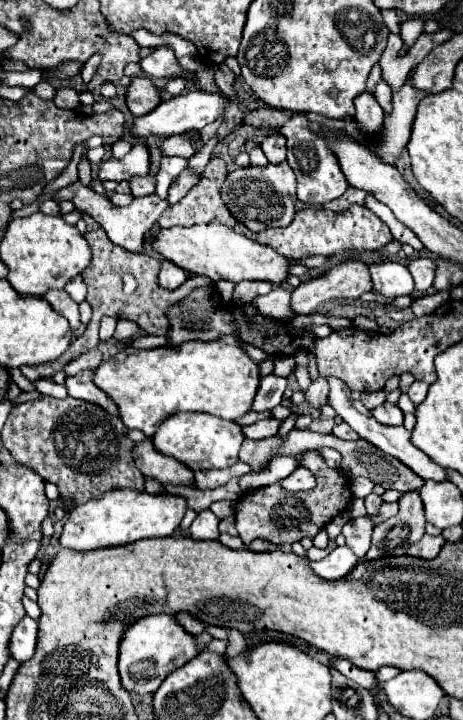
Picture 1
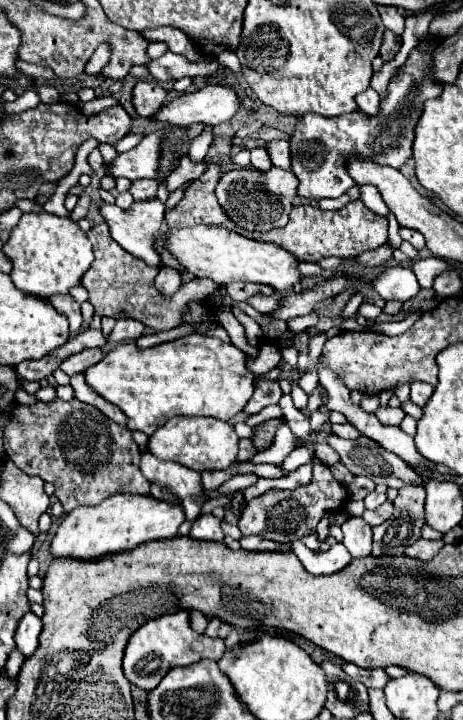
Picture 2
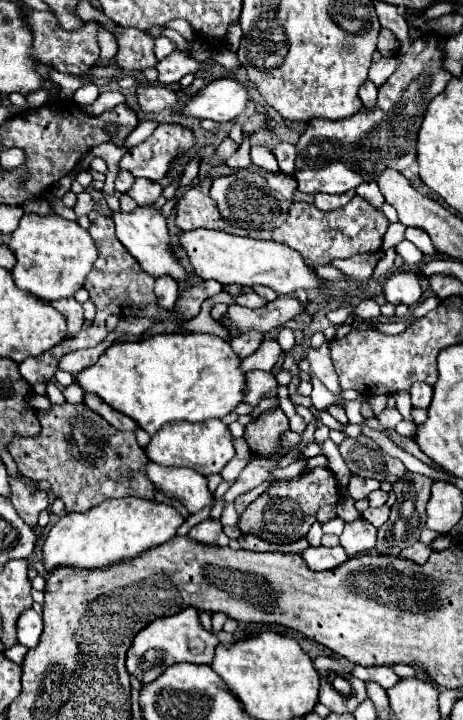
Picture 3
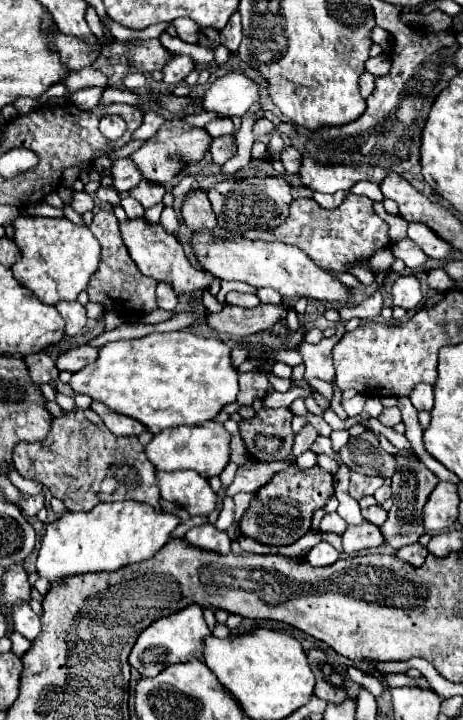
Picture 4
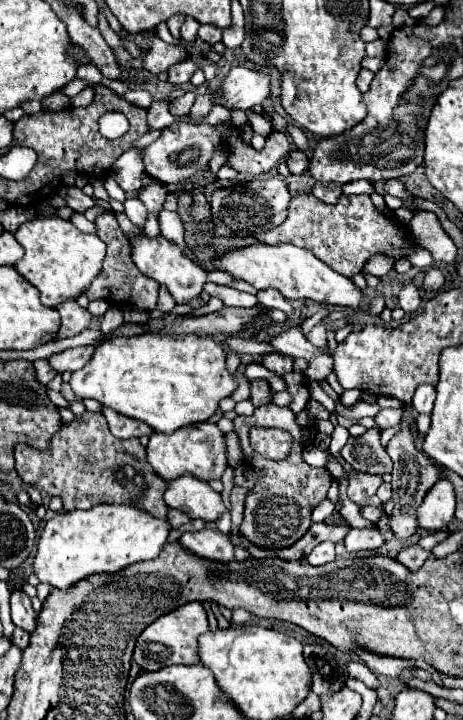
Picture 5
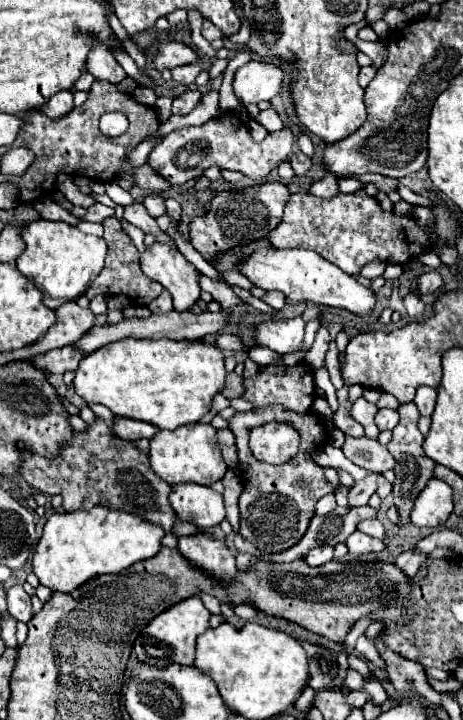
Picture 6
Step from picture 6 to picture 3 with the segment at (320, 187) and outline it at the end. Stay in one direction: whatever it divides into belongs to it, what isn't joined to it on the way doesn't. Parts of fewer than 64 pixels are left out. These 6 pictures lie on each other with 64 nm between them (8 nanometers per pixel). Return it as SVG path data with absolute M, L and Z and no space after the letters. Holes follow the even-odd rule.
M348 190L348 192L340 194L340 196L316 194L316 196L314 196L314 204L316 204L320 210L336 210L336 208L342 208L346 202L350 202L354 194L356 194L356 190Z

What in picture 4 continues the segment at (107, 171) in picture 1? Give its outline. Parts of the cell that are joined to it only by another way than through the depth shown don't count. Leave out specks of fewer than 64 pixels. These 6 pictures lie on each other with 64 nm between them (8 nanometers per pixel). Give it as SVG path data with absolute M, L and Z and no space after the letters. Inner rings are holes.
M166 120L150 140L146 140L136 152L130 154L130 160L136 164L136 168L144 178L164 184L172 180L186 164L202 160L208 146L210 146L210 134L204 128L190 126L184 120Z

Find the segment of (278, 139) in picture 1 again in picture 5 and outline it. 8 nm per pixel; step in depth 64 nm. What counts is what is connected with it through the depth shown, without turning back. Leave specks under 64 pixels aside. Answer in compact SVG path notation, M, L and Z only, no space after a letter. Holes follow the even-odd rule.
M292 150L292 152L286 156L286 164L288 164L288 170L290 170L292 174L304 174L304 172L306 172L308 158L306 158L304 152L300 152L300 150Z

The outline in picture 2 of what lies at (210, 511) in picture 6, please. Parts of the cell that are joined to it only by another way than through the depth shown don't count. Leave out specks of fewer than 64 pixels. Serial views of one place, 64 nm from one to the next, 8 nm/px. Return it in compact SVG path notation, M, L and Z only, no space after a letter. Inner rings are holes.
M148 448L142 450L140 470L144 478L150 482L168 488L174 496L178 496L184 504L186 520L194 522L200 516L204 504L204 488L200 486L200 474L192 472L192 468L184 468L176 462L158 460Z

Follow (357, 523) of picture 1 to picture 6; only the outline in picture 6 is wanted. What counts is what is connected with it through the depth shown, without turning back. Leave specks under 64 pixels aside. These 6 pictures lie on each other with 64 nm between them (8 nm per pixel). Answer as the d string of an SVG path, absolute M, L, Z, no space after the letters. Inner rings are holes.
M356 530L354 534L348 536L346 540L346 546L350 550L350 554L376 554L376 552L382 552L384 550L384 542L378 540L378 538L372 538L360 530Z

